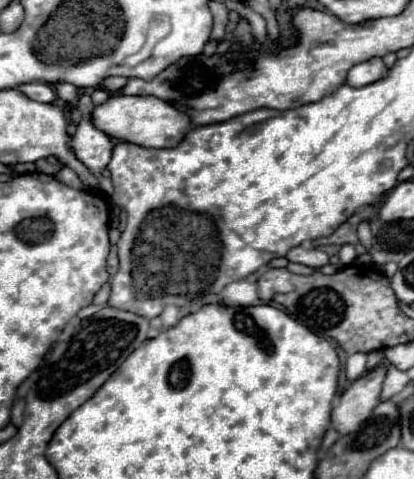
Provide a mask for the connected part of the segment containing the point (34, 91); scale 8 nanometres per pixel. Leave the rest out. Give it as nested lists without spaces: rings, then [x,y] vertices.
[[[35,81],[35,83],[25,83],[17,87],[21,93],[25,93],[29,99],[41,101],[41,103],[53,103],[55,101],[55,93],[51,89],[49,83],[45,81]]]

